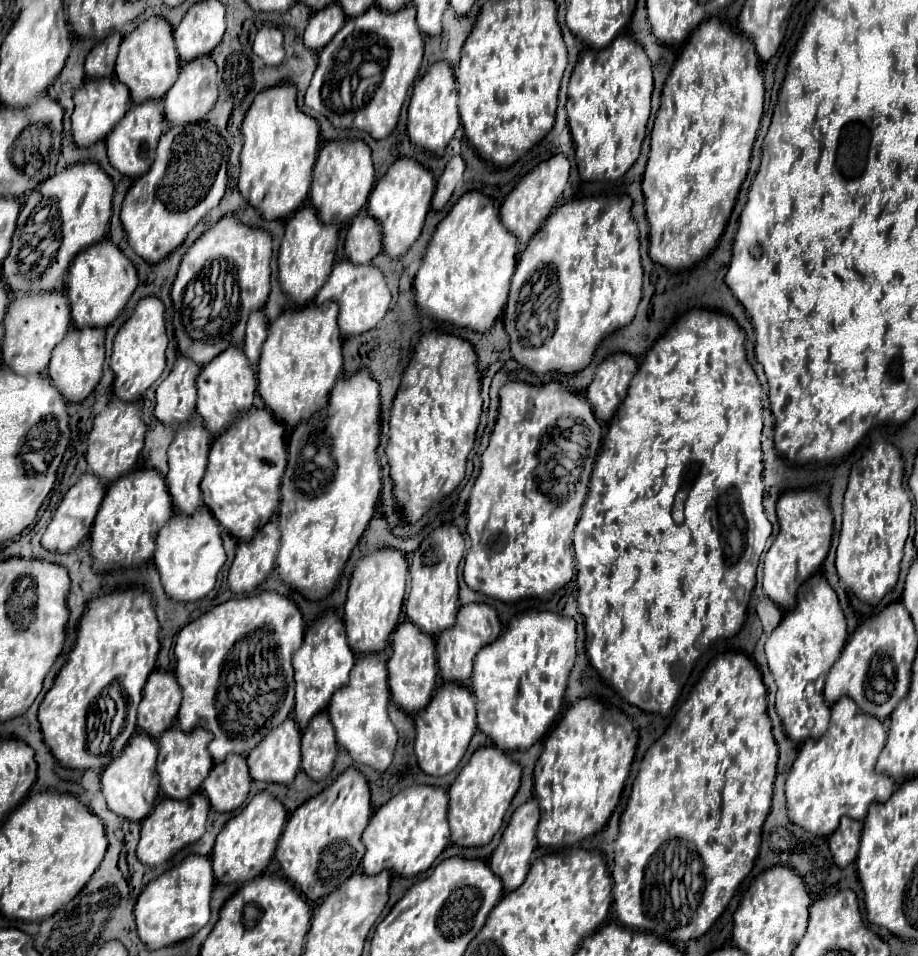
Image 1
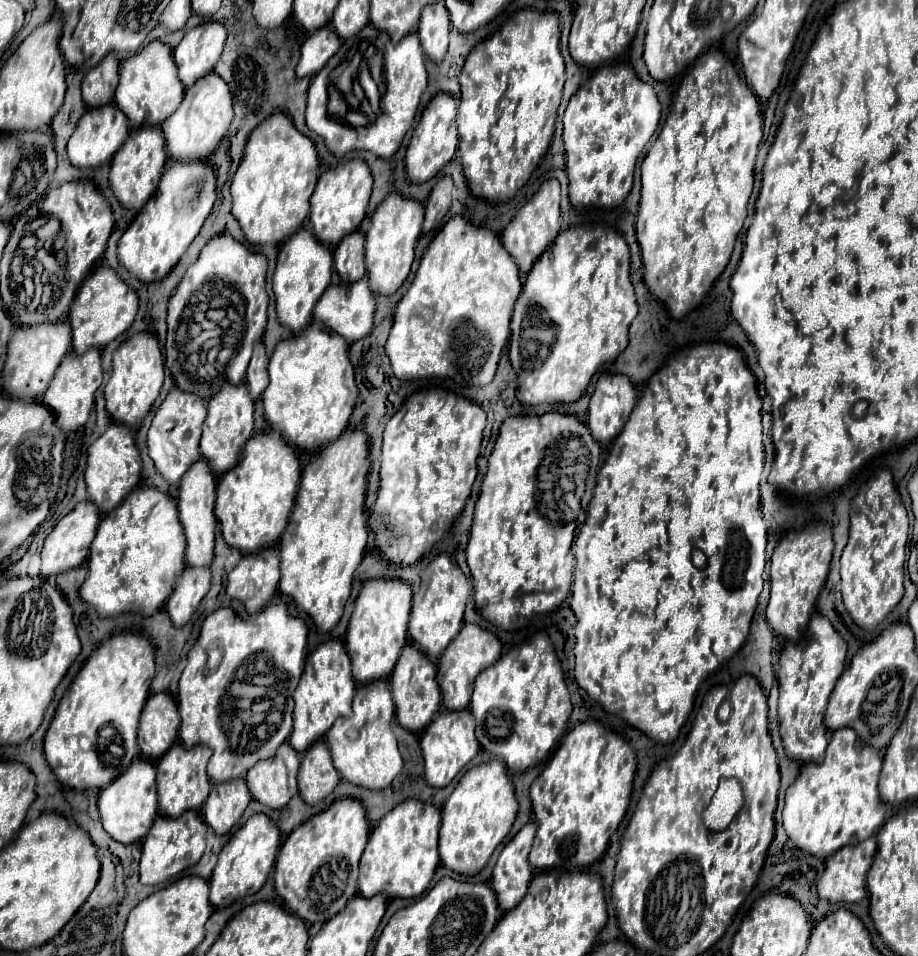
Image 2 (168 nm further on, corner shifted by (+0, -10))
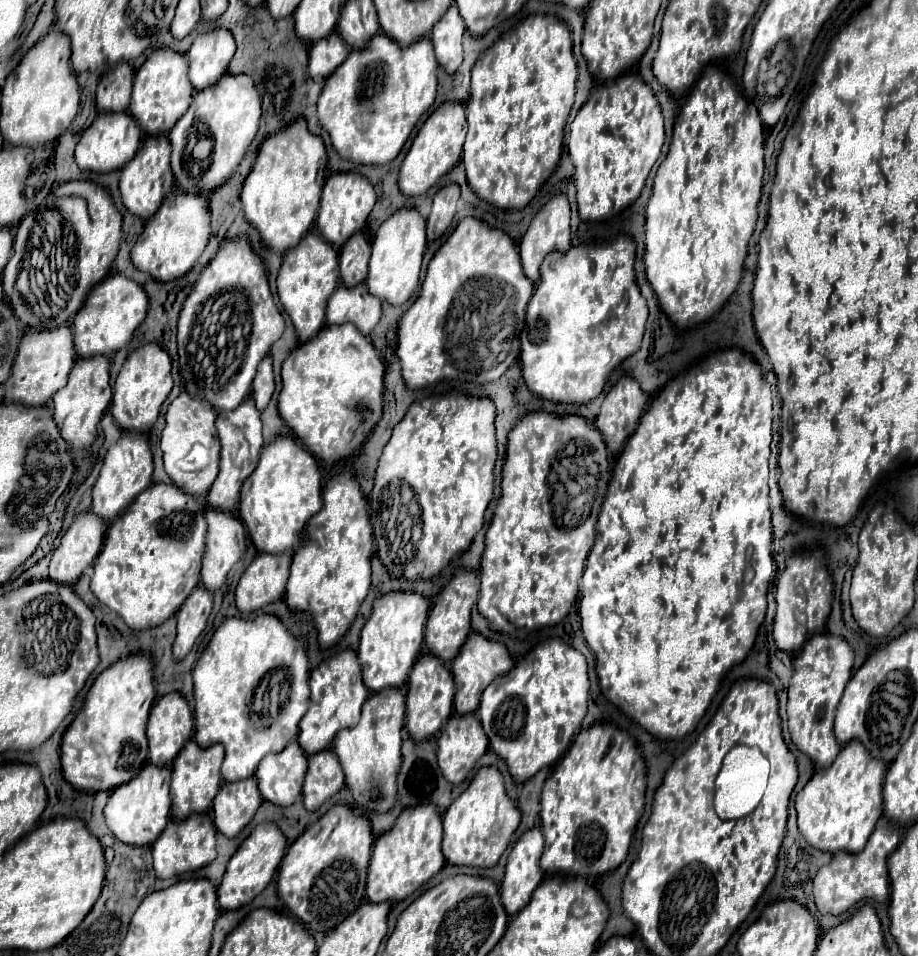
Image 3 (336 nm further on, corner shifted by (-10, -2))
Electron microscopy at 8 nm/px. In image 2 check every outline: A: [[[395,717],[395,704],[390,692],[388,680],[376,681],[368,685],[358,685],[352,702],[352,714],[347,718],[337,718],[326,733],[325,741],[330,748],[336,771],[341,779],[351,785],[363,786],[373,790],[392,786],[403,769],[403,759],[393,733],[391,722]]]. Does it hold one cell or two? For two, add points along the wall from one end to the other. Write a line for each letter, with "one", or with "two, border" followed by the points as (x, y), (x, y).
A: one

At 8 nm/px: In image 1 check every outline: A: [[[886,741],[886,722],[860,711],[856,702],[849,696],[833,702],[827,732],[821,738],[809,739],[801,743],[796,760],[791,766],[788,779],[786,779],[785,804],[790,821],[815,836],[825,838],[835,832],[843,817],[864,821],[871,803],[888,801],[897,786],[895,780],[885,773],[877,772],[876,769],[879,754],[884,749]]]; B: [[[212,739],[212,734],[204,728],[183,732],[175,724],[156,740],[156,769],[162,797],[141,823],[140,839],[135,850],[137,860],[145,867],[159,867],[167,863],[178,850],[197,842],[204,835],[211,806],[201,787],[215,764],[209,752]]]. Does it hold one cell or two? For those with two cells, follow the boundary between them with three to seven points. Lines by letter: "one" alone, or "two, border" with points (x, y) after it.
A: one
B: two, border (200, 791), (194, 791), (184, 799), (162, 796)

